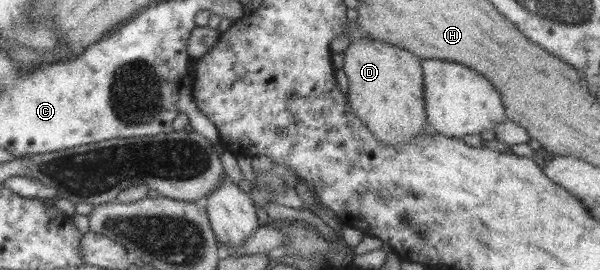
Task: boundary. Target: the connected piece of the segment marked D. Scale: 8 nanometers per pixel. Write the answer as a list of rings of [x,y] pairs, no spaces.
[[[361,38],[351,42],[345,50],[341,69],[347,77],[347,100],[351,110],[359,120],[362,120],[369,132],[379,138],[385,146],[403,146],[405,142],[426,134],[429,131],[425,117],[425,101],[423,101],[422,59],[414,54],[393,46],[389,42],[381,42],[373,38]]]

